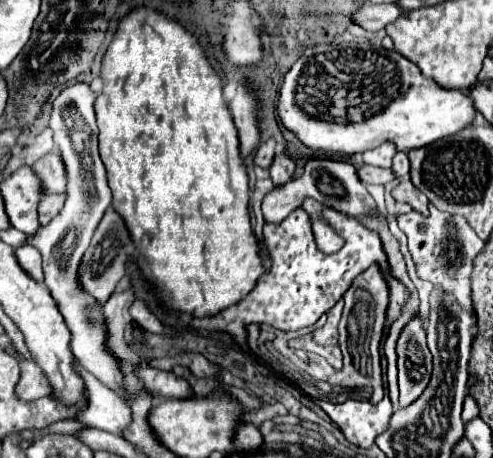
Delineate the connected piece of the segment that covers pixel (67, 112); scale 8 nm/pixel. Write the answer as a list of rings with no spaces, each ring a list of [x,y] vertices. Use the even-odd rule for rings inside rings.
[[[78,83],[78,85],[70,85],[70,87],[62,89],[62,93],[56,97],[56,101],[52,105],[50,127],[54,131],[54,143],[60,151],[60,157],[62,157],[62,163],[66,169],[66,191],[64,191],[66,201],[64,201],[64,207],[60,209],[60,213],[48,225],[38,227],[38,231],[28,239],[28,245],[36,247],[42,253],[44,283],[50,289],[54,301],[58,303],[58,309],[64,315],[66,325],[72,333],[72,343],[70,343],[72,353],[78,357],[78,361],[84,365],[84,369],[88,369],[92,375],[96,375],[104,385],[108,385],[112,389],[112,381],[116,381],[116,369],[120,369],[120,367],[116,365],[116,357],[106,353],[106,325],[104,325],[104,317],[102,317],[102,307],[96,305],[96,301],[88,301],[88,297],[84,297],[84,293],[80,293],[80,289],[76,289],[76,265],[80,263],[80,257],[88,249],[92,233],[98,227],[100,219],[104,217],[106,209],[112,205],[112,193],[108,189],[106,169],[98,155],[98,127],[96,127],[96,117],[94,117],[94,95],[88,85]]]

